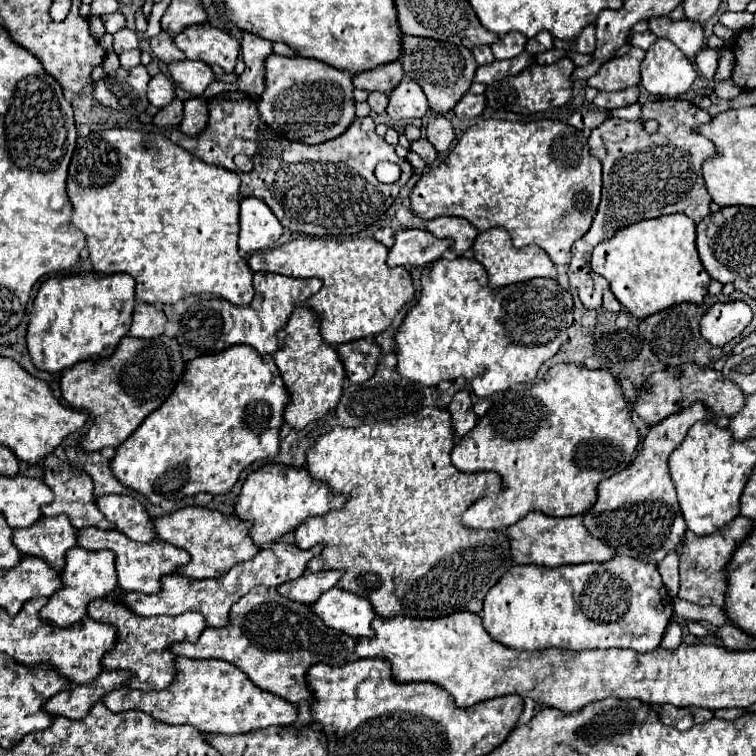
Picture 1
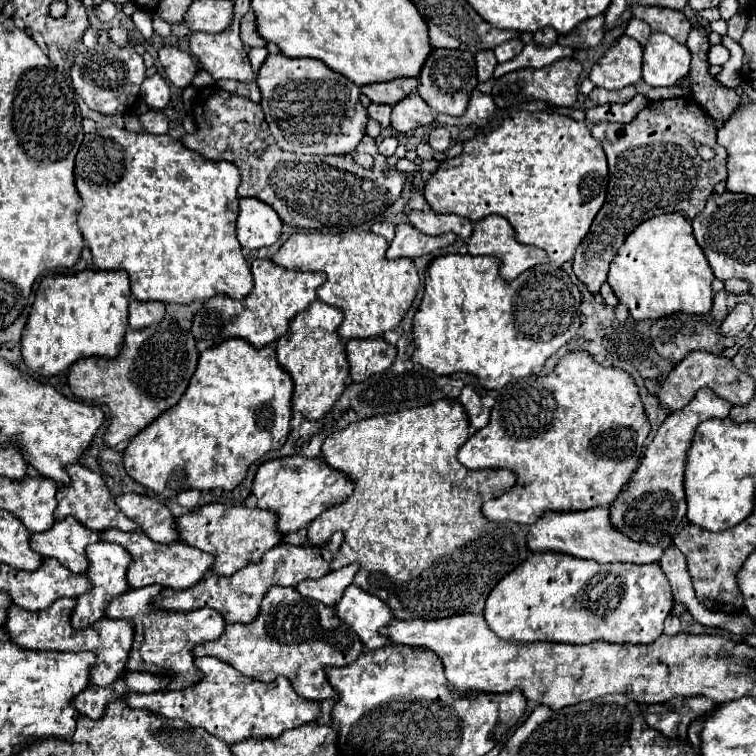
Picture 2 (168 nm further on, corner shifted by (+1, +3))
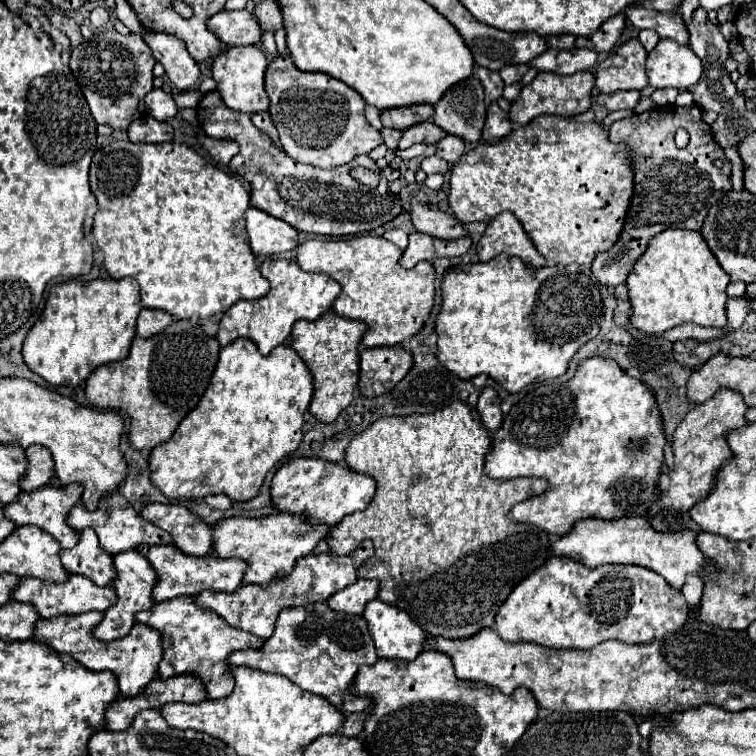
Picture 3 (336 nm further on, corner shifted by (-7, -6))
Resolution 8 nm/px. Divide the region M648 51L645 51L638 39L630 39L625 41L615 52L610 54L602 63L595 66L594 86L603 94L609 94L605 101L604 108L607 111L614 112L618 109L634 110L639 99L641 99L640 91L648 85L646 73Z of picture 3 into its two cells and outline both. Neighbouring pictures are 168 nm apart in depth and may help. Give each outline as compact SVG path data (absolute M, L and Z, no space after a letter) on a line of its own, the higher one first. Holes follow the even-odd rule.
M638 39L625 41L602 63L595 66L594 86L603 94L617 91L642 91L648 85L646 73L648 51Z
M637 90L617 91L616 93L608 95L609 98L605 101L604 108L610 112L614 112L618 109L634 110L641 96Z

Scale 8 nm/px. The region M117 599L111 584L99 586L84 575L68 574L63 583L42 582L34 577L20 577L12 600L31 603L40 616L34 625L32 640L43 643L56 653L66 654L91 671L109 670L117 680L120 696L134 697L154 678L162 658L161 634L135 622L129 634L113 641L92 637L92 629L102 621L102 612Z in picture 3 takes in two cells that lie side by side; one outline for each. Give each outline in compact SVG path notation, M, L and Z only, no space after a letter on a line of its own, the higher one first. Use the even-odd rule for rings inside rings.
M68 574L63 583L42 582L34 577L20 577L12 592L12 600L31 603L40 618L57 618L57 615L80 615L88 611L105 612L117 599L111 584L99 586L84 575Z
M88 611L80 615L57 615L57 618L39 618L34 625L32 640L43 643L56 653L66 654L91 671L109 670L117 680L120 696L134 697L154 678L162 658L161 634L147 625L135 622L129 634L113 641L92 637L92 629L102 621L102 612Z

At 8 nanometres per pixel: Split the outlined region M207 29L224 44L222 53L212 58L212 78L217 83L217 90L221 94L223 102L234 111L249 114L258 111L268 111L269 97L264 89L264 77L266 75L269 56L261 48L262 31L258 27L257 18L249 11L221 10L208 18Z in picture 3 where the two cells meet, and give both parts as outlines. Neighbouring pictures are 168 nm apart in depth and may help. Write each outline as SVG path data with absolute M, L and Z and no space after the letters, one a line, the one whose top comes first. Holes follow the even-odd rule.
M245 9L221 10L208 18L206 25L225 48L260 45L262 41L257 18Z
M261 45L233 46L225 48L222 53L213 56L212 78L215 79L216 89L221 94L226 106L250 116L253 112L268 111L270 100L264 89L264 77L269 59Z

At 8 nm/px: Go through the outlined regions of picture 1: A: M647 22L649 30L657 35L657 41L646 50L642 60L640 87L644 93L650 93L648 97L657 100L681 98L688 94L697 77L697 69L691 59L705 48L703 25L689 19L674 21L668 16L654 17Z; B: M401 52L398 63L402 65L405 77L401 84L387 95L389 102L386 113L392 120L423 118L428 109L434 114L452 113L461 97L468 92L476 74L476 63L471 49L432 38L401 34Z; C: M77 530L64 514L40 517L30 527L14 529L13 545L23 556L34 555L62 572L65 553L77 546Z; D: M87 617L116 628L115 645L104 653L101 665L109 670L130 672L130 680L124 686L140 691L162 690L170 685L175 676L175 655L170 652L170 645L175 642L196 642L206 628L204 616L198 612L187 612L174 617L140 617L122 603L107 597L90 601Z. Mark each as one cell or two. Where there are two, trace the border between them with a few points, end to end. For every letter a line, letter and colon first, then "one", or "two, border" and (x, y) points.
A: two, border (657, 38), (668, 38), (690, 59)
B: two, border (405, 76), (407, 75), (421, 89), (426, 97), (426, 103), (429, 108)
C: one
D: one

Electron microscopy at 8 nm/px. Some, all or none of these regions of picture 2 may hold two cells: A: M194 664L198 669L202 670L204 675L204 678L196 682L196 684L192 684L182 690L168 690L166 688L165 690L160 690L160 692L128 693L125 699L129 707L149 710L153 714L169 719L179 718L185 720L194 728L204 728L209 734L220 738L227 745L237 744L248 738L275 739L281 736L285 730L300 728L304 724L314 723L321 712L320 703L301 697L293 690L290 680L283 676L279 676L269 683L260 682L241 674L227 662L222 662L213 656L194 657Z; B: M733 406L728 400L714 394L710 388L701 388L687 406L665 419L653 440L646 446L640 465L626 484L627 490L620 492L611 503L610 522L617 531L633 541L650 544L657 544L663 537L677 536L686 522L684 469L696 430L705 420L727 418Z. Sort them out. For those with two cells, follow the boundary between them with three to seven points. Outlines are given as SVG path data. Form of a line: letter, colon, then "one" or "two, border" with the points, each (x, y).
A: one
B: one

